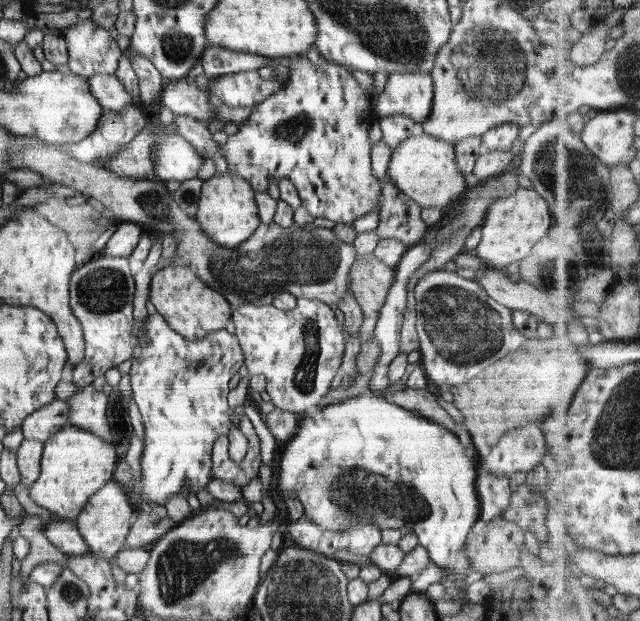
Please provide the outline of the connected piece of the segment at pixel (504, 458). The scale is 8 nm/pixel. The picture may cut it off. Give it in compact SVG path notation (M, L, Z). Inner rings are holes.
M539 423L512 429L491 447L489 455L480 461L480 468L508 477L516 471L540 470L546 445Z

